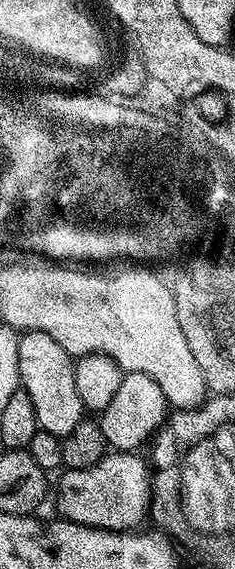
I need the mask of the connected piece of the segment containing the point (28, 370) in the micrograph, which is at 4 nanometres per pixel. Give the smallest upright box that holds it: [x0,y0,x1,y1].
[18,330,86,438]

